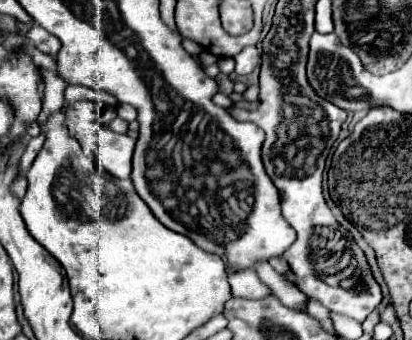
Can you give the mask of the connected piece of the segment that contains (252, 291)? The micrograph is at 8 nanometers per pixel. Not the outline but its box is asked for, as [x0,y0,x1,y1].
[229,270,273,298]

